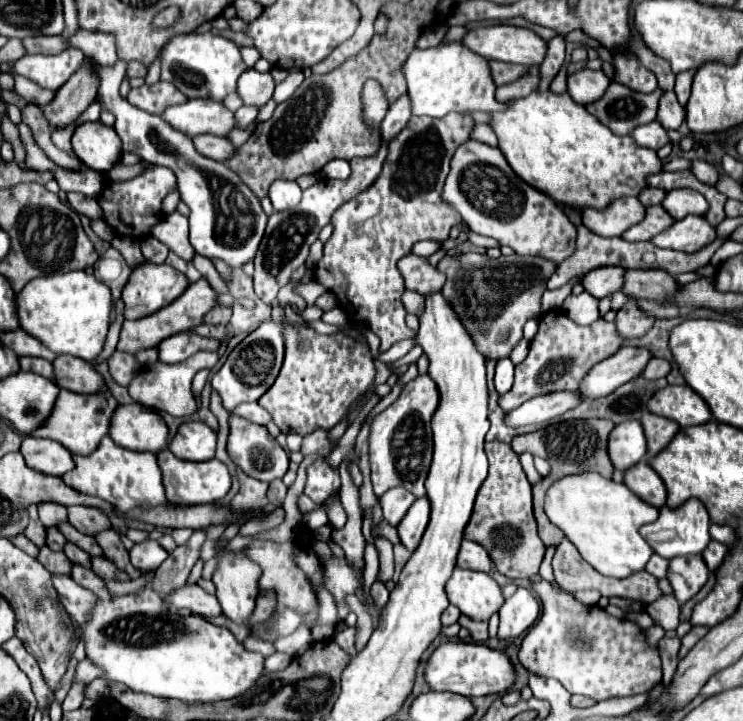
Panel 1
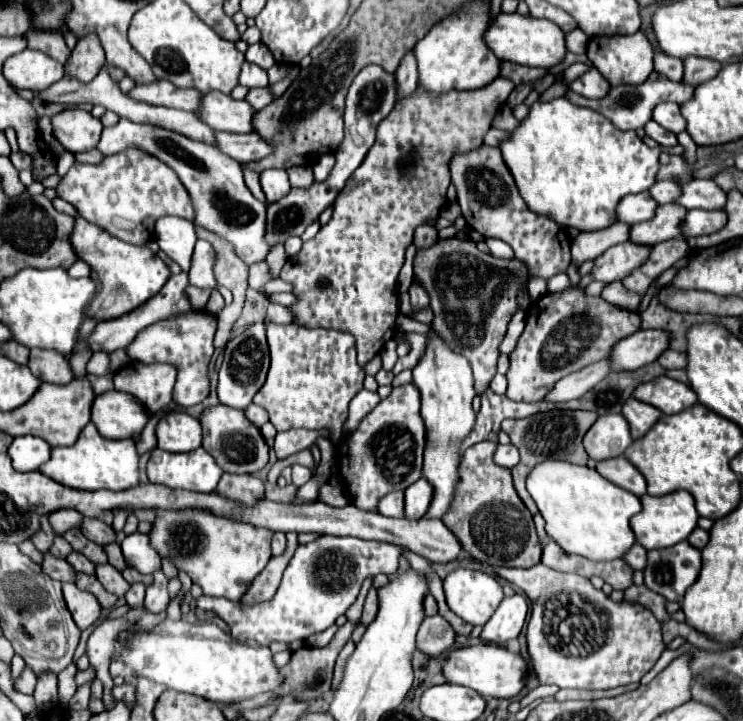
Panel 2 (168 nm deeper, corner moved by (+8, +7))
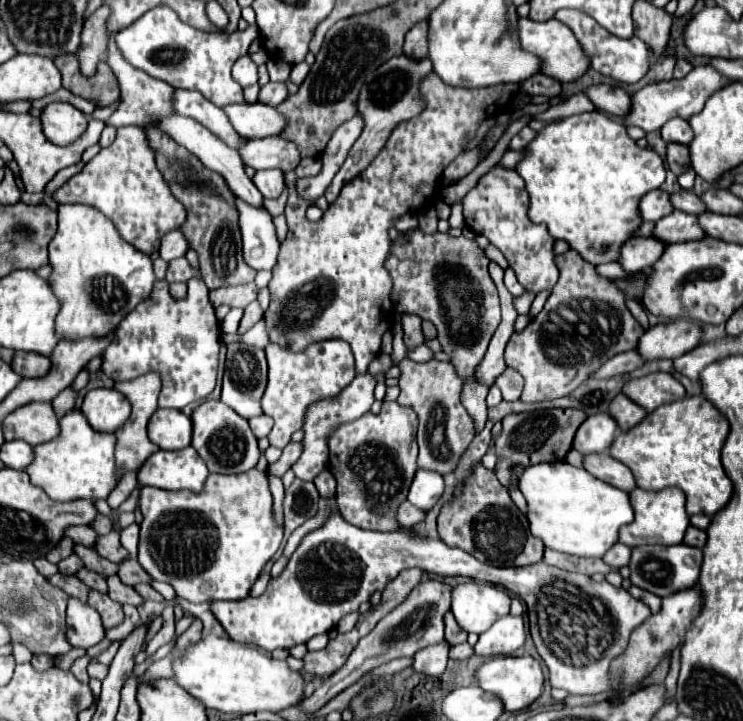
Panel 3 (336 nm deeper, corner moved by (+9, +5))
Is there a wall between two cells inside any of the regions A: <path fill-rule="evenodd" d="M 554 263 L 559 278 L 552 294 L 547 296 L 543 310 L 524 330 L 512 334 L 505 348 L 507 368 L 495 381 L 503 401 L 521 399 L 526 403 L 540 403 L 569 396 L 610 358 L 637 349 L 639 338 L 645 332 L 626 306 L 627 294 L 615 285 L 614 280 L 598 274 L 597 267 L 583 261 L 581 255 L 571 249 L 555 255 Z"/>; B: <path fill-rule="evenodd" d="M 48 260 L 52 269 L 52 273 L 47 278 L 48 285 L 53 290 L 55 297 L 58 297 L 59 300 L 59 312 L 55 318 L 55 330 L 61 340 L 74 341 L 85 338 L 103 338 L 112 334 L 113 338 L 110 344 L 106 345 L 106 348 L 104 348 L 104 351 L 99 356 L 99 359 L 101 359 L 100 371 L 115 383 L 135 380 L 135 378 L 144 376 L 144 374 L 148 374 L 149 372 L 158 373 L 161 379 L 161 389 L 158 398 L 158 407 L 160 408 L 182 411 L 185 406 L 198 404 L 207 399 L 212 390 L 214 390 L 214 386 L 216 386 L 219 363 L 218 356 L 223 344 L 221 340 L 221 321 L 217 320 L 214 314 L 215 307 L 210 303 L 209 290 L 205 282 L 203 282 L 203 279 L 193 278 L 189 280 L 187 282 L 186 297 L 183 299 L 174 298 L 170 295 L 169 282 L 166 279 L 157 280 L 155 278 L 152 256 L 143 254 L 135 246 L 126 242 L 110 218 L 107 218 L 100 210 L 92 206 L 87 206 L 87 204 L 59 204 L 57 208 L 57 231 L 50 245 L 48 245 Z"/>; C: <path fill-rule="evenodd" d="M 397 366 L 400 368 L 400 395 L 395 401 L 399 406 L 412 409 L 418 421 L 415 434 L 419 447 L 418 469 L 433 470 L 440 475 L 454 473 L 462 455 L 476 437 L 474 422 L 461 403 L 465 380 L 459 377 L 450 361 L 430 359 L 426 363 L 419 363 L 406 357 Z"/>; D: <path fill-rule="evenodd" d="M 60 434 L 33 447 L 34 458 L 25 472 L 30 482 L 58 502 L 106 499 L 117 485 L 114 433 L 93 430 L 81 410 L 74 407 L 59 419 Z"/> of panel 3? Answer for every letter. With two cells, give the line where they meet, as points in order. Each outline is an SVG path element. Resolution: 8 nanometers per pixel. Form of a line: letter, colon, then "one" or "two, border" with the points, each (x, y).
A: two, border (507, 367), (515, 369), (522, 378), (521, 398)
B: two, border (157, 280), (151, 287), (148, 295), (119, 322), (112, 334)
C: one
D: one

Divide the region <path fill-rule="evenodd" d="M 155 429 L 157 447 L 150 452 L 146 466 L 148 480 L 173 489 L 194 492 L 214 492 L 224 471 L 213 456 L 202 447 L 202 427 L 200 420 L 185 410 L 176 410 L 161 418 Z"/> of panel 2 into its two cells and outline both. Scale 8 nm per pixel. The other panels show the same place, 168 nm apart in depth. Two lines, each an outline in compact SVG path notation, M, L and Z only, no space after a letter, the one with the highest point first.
M176 410L161 418L155 429L157 447L172 453L193 452L202 447L200 420L185 410Z
M156 447L150 452L146 466L148 480L152 483L163 484L173 489L183 489L194 492L214 492L224 471L215 462L213 456L203 447L196 448L193 452L172 453Z

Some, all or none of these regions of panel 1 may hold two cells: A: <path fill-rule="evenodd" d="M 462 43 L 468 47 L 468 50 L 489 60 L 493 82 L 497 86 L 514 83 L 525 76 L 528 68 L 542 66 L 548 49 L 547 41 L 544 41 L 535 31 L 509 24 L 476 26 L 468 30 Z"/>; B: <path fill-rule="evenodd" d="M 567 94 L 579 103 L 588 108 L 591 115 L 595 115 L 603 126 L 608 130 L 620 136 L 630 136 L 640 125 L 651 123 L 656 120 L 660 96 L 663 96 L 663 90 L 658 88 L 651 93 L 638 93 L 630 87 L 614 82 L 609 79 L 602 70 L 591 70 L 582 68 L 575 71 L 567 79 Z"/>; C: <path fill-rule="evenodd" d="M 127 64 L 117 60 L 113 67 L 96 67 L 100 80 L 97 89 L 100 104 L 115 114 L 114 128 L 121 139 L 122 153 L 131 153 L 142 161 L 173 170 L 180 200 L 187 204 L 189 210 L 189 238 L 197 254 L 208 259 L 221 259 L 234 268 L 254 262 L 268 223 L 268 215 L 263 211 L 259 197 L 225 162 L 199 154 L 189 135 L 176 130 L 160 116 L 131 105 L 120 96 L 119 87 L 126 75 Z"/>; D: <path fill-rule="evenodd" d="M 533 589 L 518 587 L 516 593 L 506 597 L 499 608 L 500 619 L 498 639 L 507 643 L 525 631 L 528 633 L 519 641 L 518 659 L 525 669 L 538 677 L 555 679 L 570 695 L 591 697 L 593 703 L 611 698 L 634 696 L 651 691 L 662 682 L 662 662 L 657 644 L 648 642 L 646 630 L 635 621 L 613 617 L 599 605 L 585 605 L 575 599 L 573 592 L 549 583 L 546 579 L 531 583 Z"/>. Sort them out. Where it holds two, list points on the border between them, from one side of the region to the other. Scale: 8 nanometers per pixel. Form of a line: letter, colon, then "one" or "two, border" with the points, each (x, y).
A: two, border (489, 60), (503, 60), (528, 67)
B: two, border (612, 80), (602, 95), (587, 106)
C: one
D: two, border (532, 589), (539, 600), (540, 617), (528, 630)

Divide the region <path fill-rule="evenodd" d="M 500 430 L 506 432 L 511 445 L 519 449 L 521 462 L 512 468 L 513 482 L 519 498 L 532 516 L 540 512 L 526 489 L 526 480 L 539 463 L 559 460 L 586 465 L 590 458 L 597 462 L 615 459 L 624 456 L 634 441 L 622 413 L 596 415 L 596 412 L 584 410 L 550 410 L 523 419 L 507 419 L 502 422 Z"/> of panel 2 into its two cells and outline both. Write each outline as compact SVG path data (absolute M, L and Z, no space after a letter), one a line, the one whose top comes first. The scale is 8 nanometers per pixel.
M550 410L527 418L507 419L502 422L500 430L508 434L511 445L518 448L521 455L521 462L512 468L515 490L532 516L540 512L526 489L526 480L530 476L531 470L538 467L539 463L549 460L586 465L590 457L584 448L583 437L595 424L597 417L596 412L592 411Z
M622 413L598 415L595 424L583 437L587 454L597 462L624 456L633 441L629 424Z

